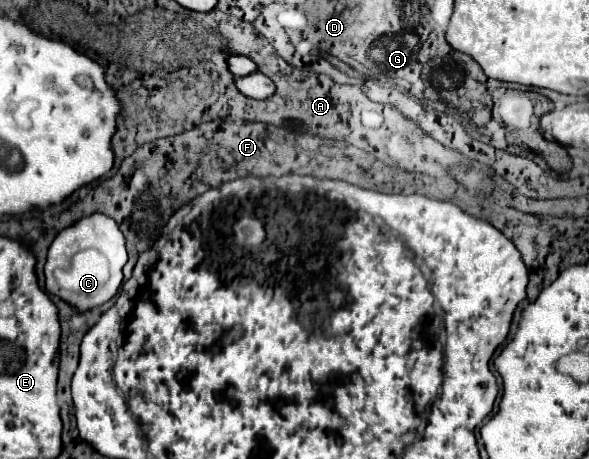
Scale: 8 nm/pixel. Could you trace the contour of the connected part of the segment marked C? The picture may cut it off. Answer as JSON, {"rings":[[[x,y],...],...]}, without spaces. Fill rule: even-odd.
{"rings":[[[90,214],[86,218],[80,218],[78,222],[74,222],[72,226],[64,228],[58,232],[58,236],[54,238],[50,250],[48,250],[48,260],[46,260],[46,290],[60,296],[62,300],[66,300],[68,304],[76,306],[80,312],[100,306],[104,302],[108,302],[120,288],[122,284],[122,266],[126,264],[126,248],[124,248],[124,234],[120,232],[116,220],[112,220],[106,214]],[[92,252],[98,254],[98,258],[84,258],[84,256],[92,256]]]}

